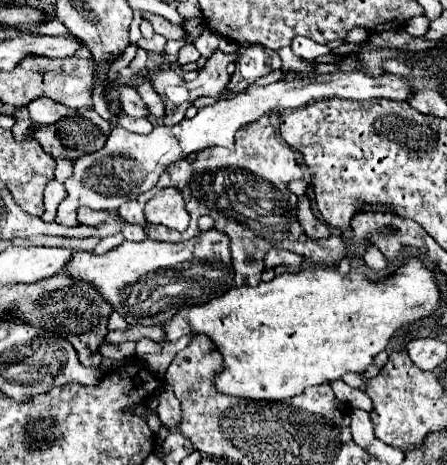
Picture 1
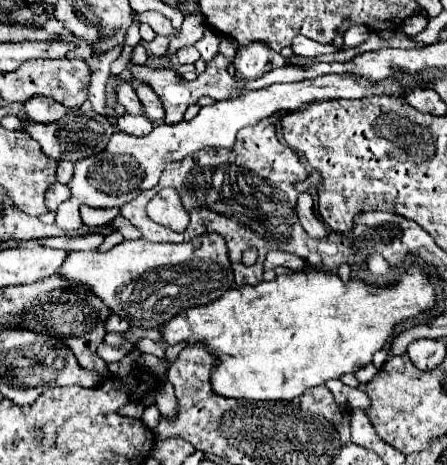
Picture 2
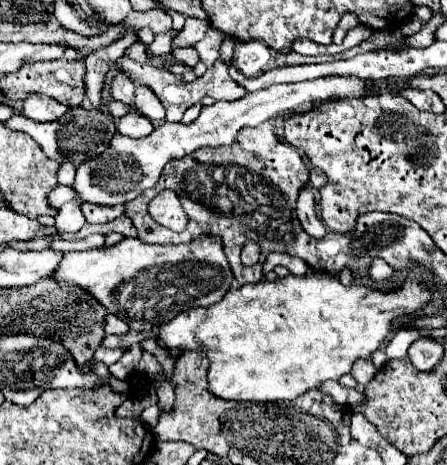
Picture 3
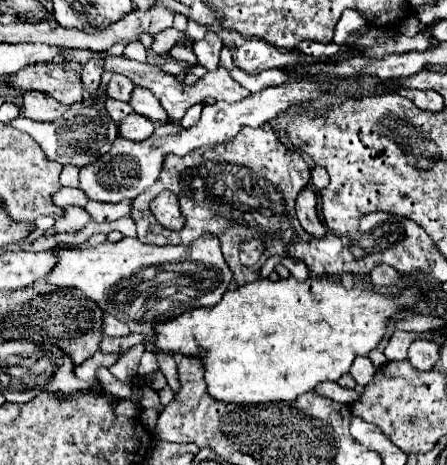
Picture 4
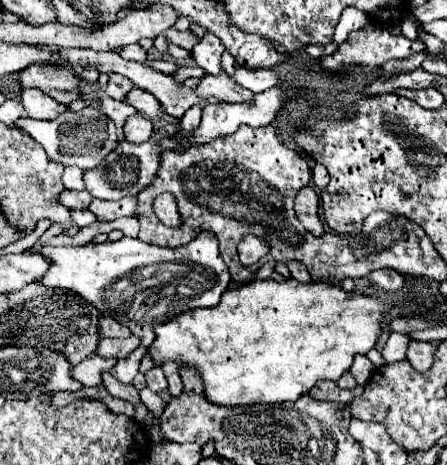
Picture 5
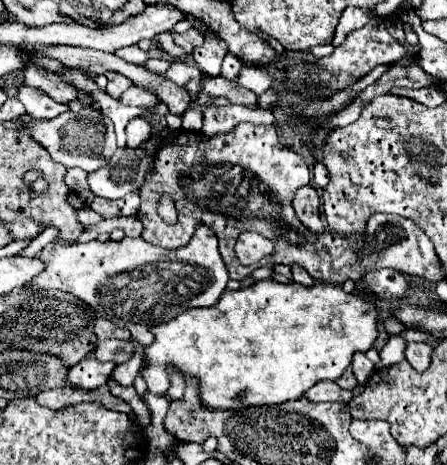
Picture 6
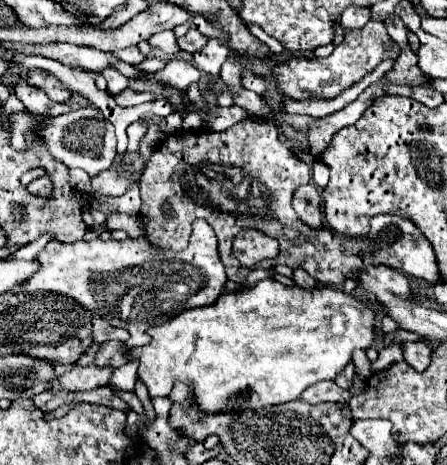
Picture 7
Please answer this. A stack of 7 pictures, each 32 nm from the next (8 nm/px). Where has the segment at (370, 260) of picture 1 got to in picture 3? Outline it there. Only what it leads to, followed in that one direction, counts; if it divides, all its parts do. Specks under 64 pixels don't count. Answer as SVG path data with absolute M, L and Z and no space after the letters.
M376 260L376 262L370 266L370 274L372 274L374 280L386 280L392 272L394 272L394 270L392 270L386 262L382 262L382 260Z

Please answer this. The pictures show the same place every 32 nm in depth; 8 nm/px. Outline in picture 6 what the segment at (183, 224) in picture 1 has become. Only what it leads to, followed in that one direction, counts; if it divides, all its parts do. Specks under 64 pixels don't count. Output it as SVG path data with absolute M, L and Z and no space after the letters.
M162 196L162 198L158 200L158 214L160 214L162 220L166 220L166 222L176 222L176 220L178 220L178 212L176 212L176 208L172 206L170 196Z

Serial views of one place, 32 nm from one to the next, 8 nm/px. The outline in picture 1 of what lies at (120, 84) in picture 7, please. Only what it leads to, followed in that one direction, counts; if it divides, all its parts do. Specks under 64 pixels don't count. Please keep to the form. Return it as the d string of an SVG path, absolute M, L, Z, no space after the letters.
M124 86L124 88L120 90L120 102L122 102L124 114L128 114L128 116L132 116L132 118L150 116L144 100L142 100L140 94L138 94L134 88L130 88L130 86Z

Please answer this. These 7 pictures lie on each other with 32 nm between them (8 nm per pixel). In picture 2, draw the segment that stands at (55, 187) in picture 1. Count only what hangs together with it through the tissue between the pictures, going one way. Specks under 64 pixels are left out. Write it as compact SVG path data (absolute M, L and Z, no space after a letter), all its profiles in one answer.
M54 182L54 184L46 190L46 208L48 208L48 212L46 212L46 214L42 214L42 216L40 216L40 220L42 220L42 222L52 224L52 222L54 222L56 208L58 208L64 200L68 200L68 198L70 198L70 190L68 190L64 184Z

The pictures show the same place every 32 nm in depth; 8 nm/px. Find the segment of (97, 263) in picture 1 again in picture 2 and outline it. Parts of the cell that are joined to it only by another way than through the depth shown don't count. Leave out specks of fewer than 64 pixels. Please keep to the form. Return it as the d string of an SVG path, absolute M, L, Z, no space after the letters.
M204 232L196 240L188 240L182 244L152 244L148 240L124 240L108 252L70 252L66 262L62 264L60 276L64 276L70 282L90 286L96 292L96 296L100 296L100 300L108 304L112 312L128 320L130 326L144 328L160 328L182 310L192 306L204 306L220 298L234 282L226 240L216 232Z

